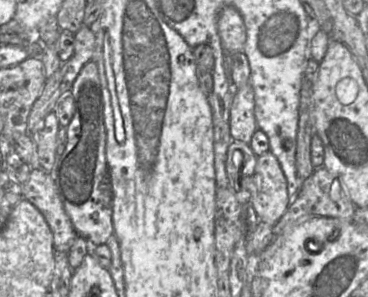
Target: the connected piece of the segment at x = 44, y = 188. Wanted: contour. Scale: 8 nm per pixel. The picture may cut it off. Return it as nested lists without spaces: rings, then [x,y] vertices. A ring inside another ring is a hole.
[[[32,169],[28,180],[22,184],[24,199],[31,202],[44,216],[53,234],[56,251],[68,253],[78,236],[59,197],[49,172]]]

